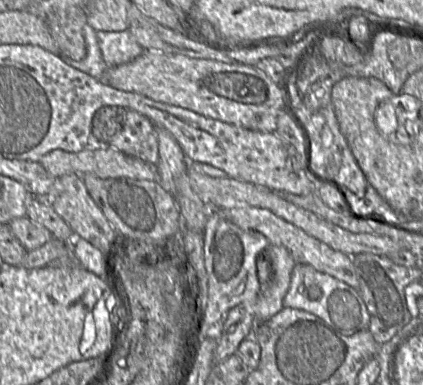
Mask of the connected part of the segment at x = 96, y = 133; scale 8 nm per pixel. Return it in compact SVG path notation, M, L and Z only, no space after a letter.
M104 106L98 109L91 122L91 135L94 142L108 145L112 137L123 127L126 109L119 106Z

